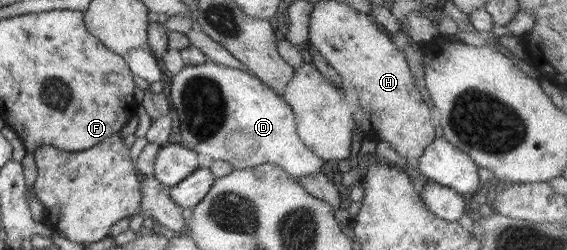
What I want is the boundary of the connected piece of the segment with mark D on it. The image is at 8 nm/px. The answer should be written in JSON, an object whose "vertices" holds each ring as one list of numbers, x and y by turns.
{"vertices":[[211,62,185,65,171,76,169,99,171,110,177,113,179,121,179,144,187,149,193,149,195,153,203,153,215,161,227,162,235,170,261,164,275,164,294,179,317,172,330,173,325,161,311,153,299,139,294,115,285,101,247,71]]}

